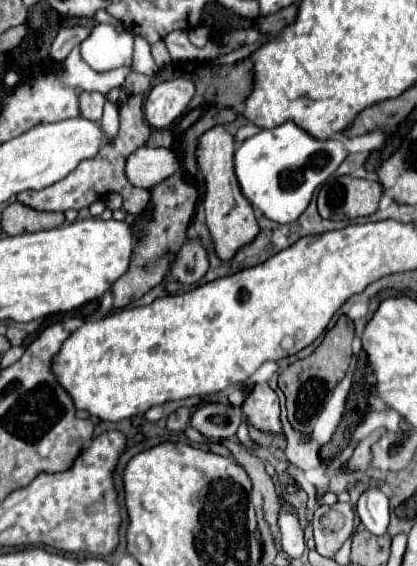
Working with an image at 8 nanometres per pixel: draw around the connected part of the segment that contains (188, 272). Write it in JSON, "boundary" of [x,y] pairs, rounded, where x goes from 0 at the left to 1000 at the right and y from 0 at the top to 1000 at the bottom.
{"boundary":[[[453,419],[439,436],[420,447],[405,486],[420,489],[434,504],[468,504],[501,475],[496,440],[482,433],[477,419]]]}

